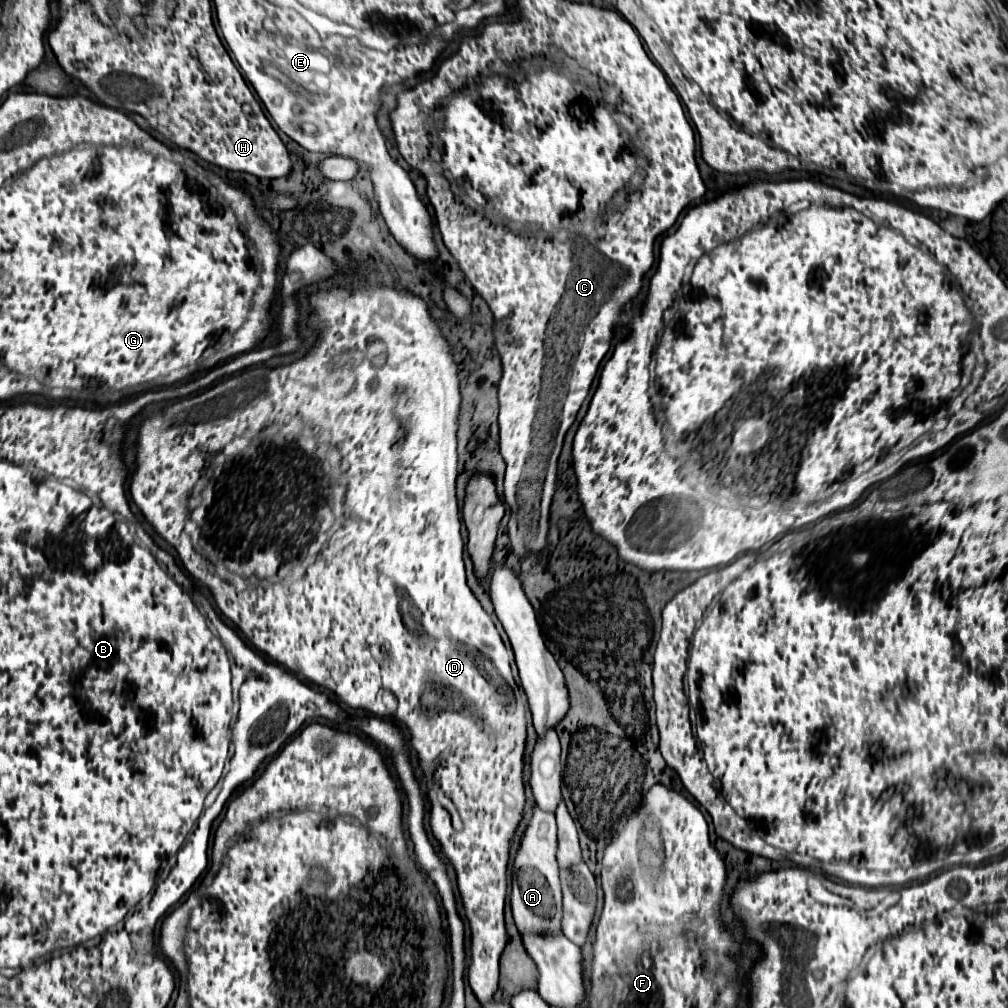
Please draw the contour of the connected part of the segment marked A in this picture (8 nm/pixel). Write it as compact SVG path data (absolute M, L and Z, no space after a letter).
M536 806L514 860L514 880L510 894L512 914L522 936L554 936L562 932L562 888L556 850L556 820Z

